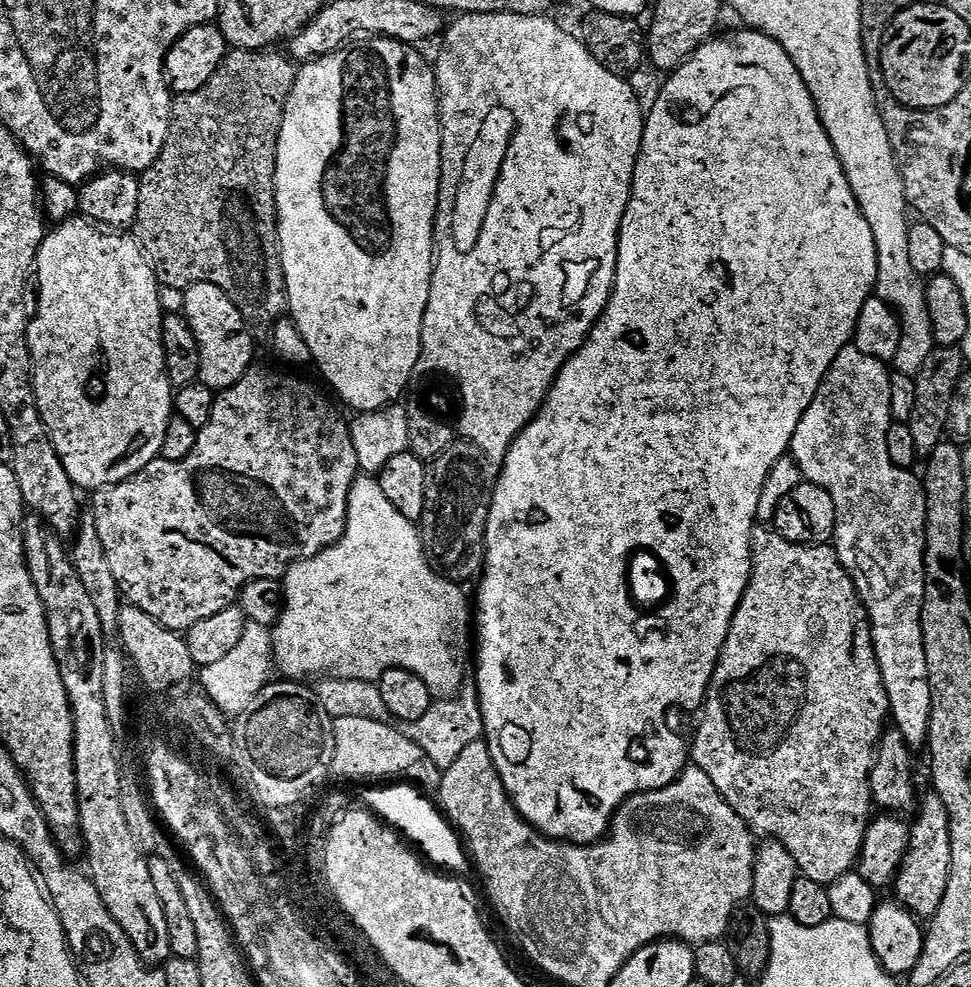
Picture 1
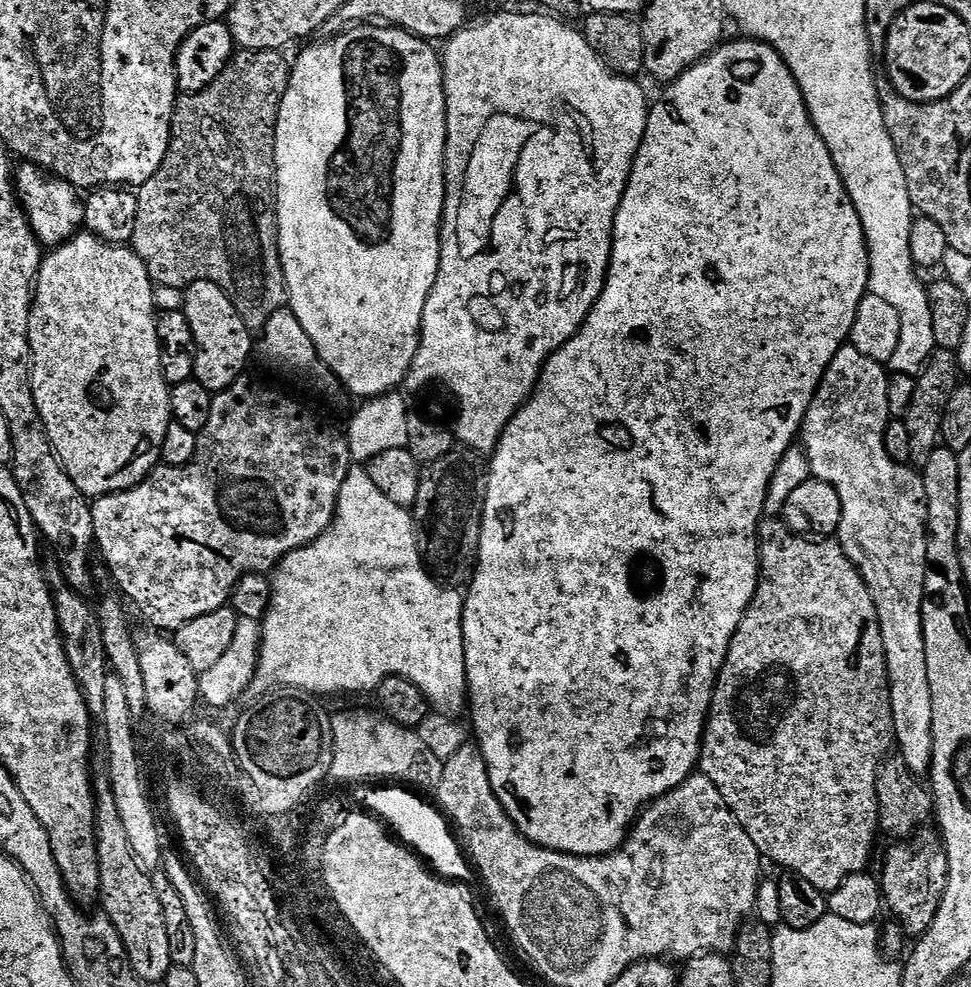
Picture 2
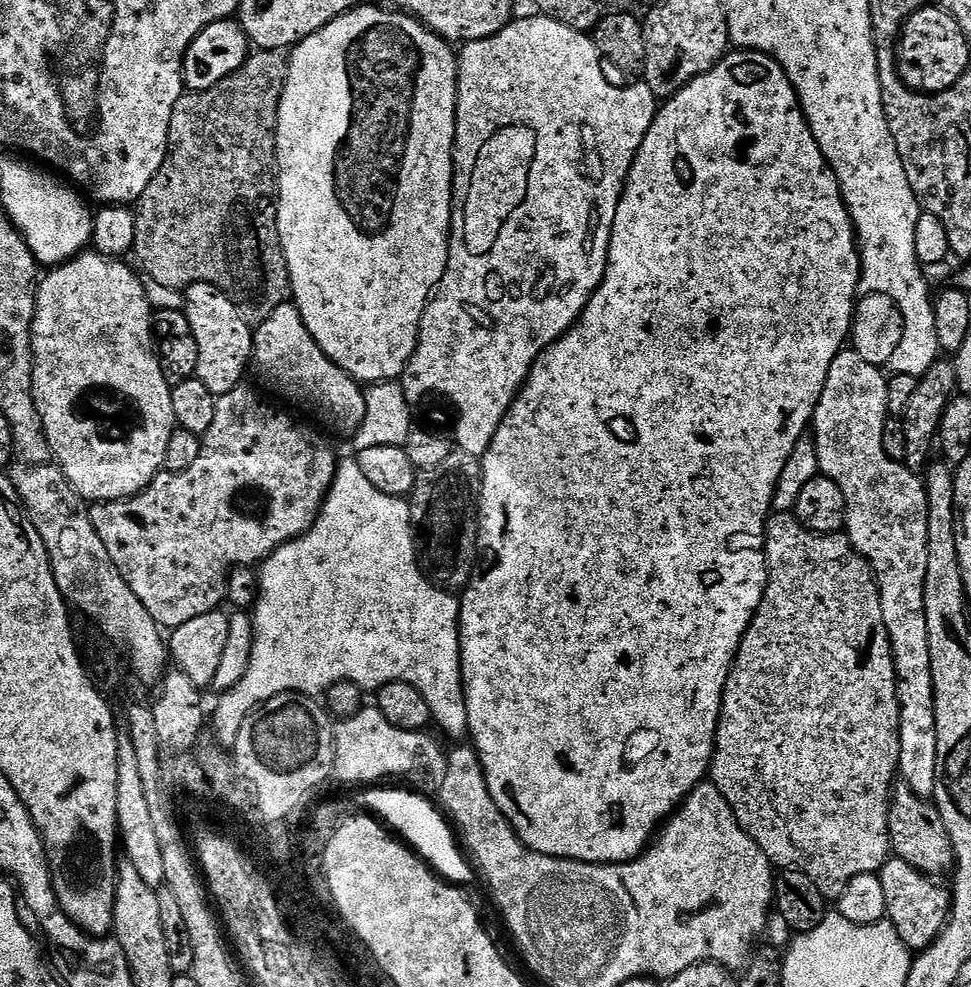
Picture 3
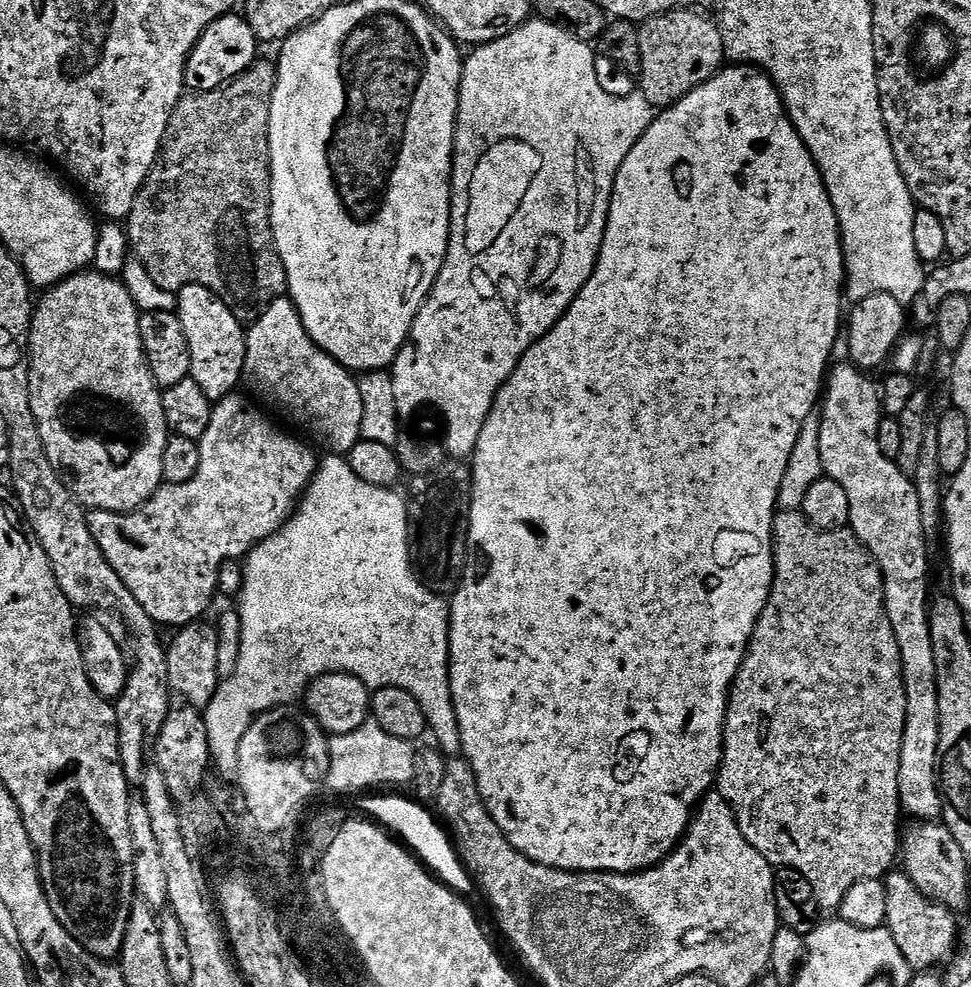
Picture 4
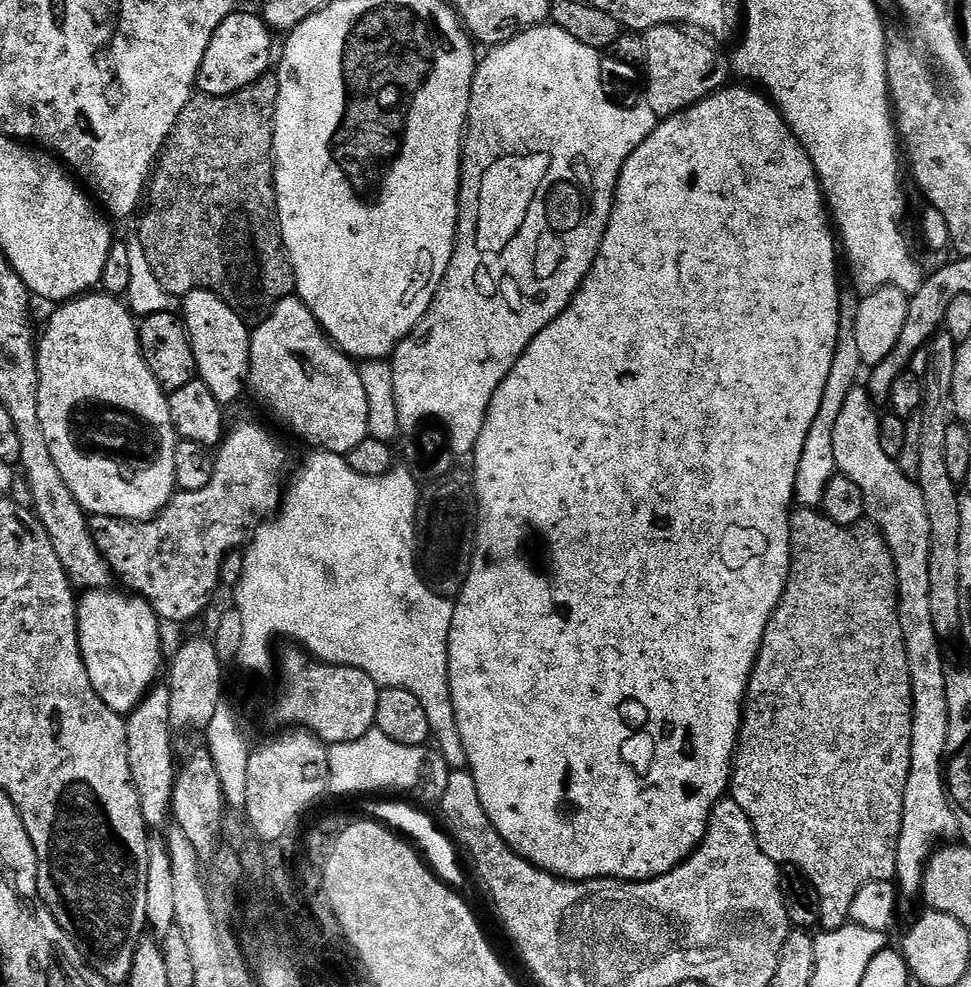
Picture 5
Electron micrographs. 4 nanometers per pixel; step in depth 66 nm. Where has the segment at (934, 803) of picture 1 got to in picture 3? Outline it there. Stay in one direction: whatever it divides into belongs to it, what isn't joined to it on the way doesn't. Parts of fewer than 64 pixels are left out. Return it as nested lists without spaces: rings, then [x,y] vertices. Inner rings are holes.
[[[890,858],[878,873],[886,896],[885,917],[898,930],[898,938],[910,950],[923,950],[938,938],[943,930],[948,914],[952,911],[952,898],[947,887],[944,888],[933,877],[924,875],[910,862]]]

